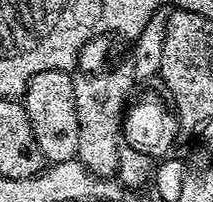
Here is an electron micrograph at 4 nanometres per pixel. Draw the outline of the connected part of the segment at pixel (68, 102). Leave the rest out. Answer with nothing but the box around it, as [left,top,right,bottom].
[24,69,80,163]

